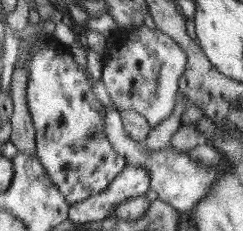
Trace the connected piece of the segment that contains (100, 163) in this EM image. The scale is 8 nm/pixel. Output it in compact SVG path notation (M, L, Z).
M55 38L31 45L30 59L26 65L28 68L26 102L36 130L37 156L44 165L50 182L53 181L57 185L72 206L110 187L110 183L114 182L130 163L109 140L109 135L105 131L106 104L102 104L102 96L94 92L94 79L90 80L90 72L82 68L78 60L74 60L74 52L70 51L70 47L61 44Z

